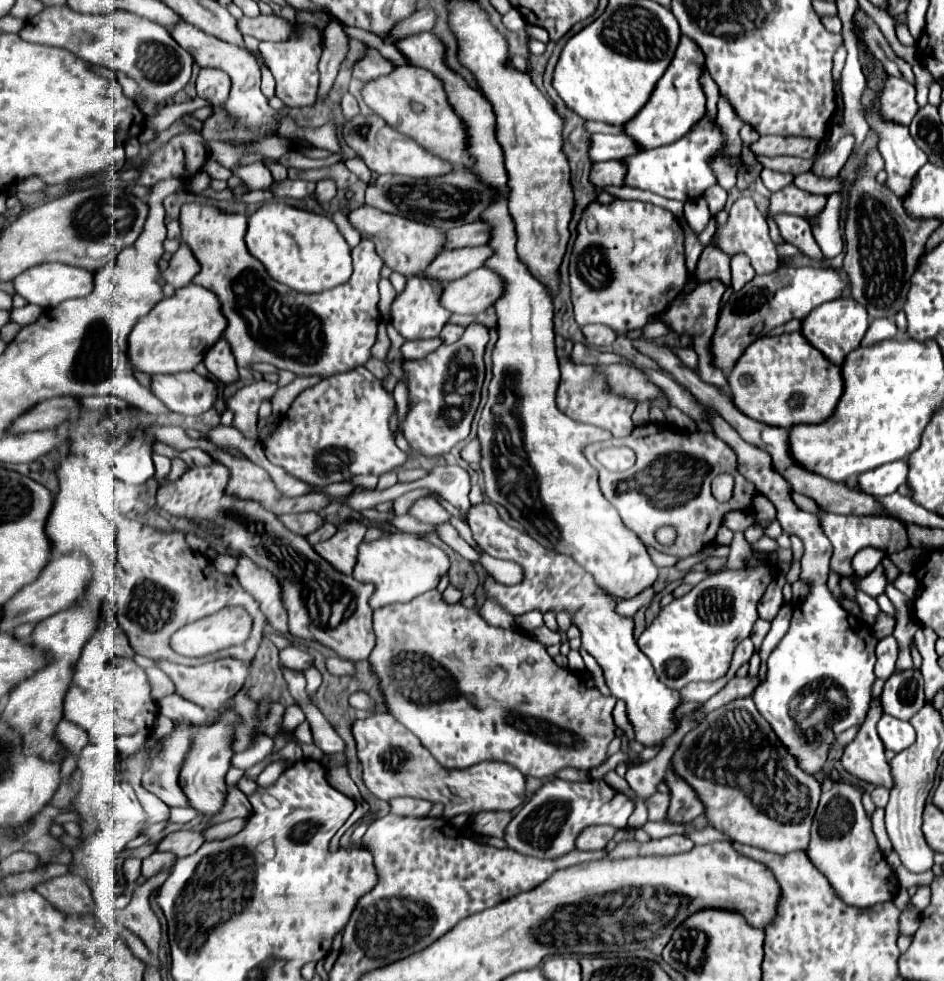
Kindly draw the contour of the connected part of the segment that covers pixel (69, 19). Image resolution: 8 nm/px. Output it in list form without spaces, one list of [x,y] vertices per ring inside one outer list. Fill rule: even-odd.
[[[67,4],[45,6],[43,12],[25,20],[19,36],[27,42],[65,48],[85,62],[103,64],[127,74],[141,88],[141,98],[135,100],[135,106],[145,118],[155,116],[191,78],[193,56],[171,38],[169,30],[125,10],[115,10],[111,14],[81,14]]]

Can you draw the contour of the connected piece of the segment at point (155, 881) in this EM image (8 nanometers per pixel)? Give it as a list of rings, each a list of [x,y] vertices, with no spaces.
[[[169,870],[159,872],[157,876],[149,878],[145,884],[138,886],[133,893],[129,906],[119,914],[119,920],[131,930],[135,932],[143,944],[147,946],[149,952],[157,954],[159,952],[159,936],[161,936],[161,926],[157,916],[151,910],[149,897],[150,894],[161,886],[163,882],[163,874],[169,874]]]

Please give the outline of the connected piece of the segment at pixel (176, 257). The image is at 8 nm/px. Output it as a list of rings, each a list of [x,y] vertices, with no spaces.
[[[181,242],[179,250],[173,254],[169,268],[163,272],[163,278],[171,286],[187,286],[191,278],[199,272],[199,262],[189,250],[185,242]]]

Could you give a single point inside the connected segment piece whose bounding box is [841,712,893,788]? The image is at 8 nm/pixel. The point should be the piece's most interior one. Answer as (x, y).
(864, 757)

